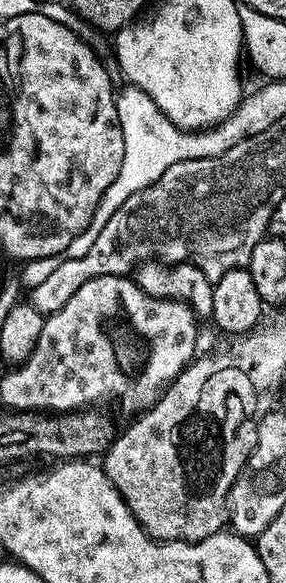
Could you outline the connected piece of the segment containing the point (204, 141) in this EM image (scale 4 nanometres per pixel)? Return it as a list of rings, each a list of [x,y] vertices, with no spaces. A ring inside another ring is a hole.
[[[134,85],[121,87],[115,95],[115,100],[117,102],[117,118],[120,119],[121,133],[124,134],[124,162],[121,163],[120,173],[113,179],[112,185],[108,186],[108,190],[97,204],[92,222],[60,254],[23,263],[21,267],[23,269],[18,272],[23,289],[29,290],[40,286],[40,282],[44,282],[44,278],[48,278],[61,263],[68,262],[73,258],[82,258],[88,254],[89,247],[96,242],[97,235],[104,230],[105,223],[112,218],[120,206],[133,194],[139,193],[140,190],[150,186],[152,182],[156,182],[157,178],[163,176],[164,170],[168,170],[168,167],[175,165],[178,161],[218,157],[234,147],[233,144],[222,144],[222,128],[226,128],[226,124],[230,124],[230,120],[234,120],[232,115],[211,128],[187,130],[178,128],[172,123],[148,94]]]

